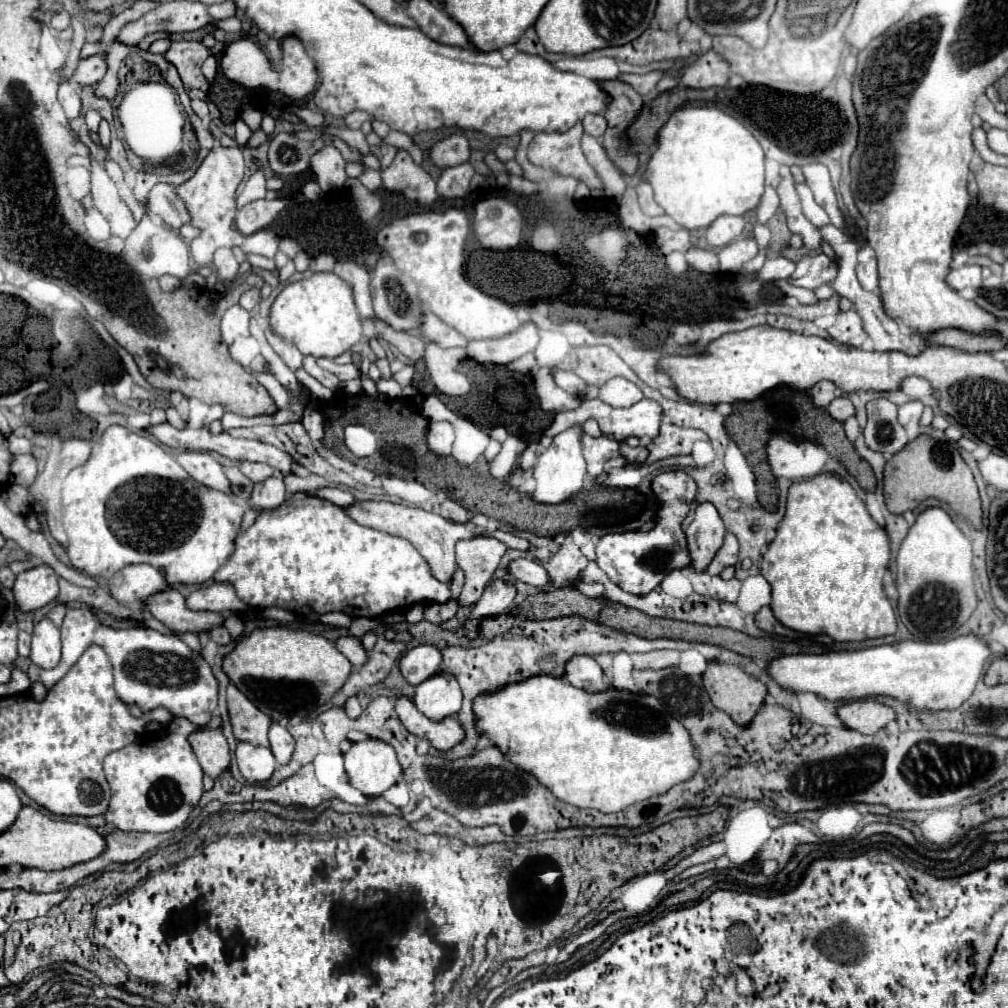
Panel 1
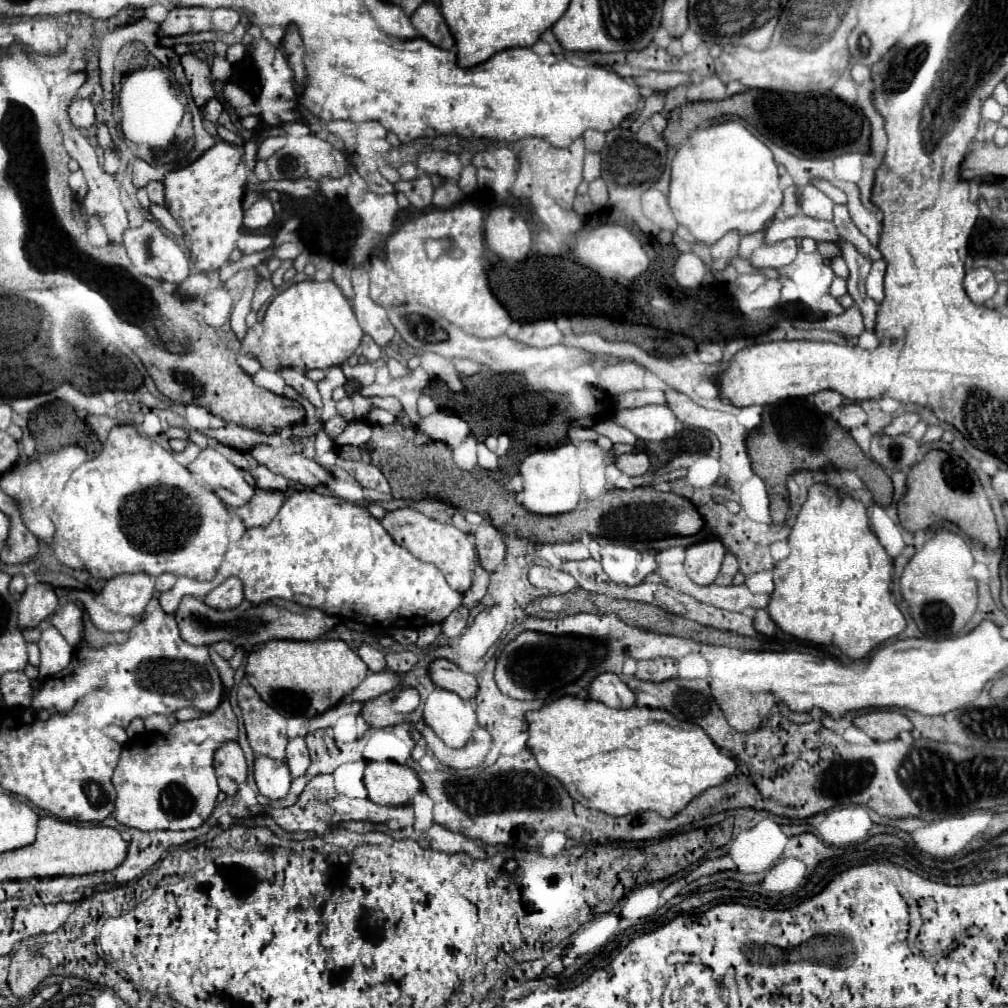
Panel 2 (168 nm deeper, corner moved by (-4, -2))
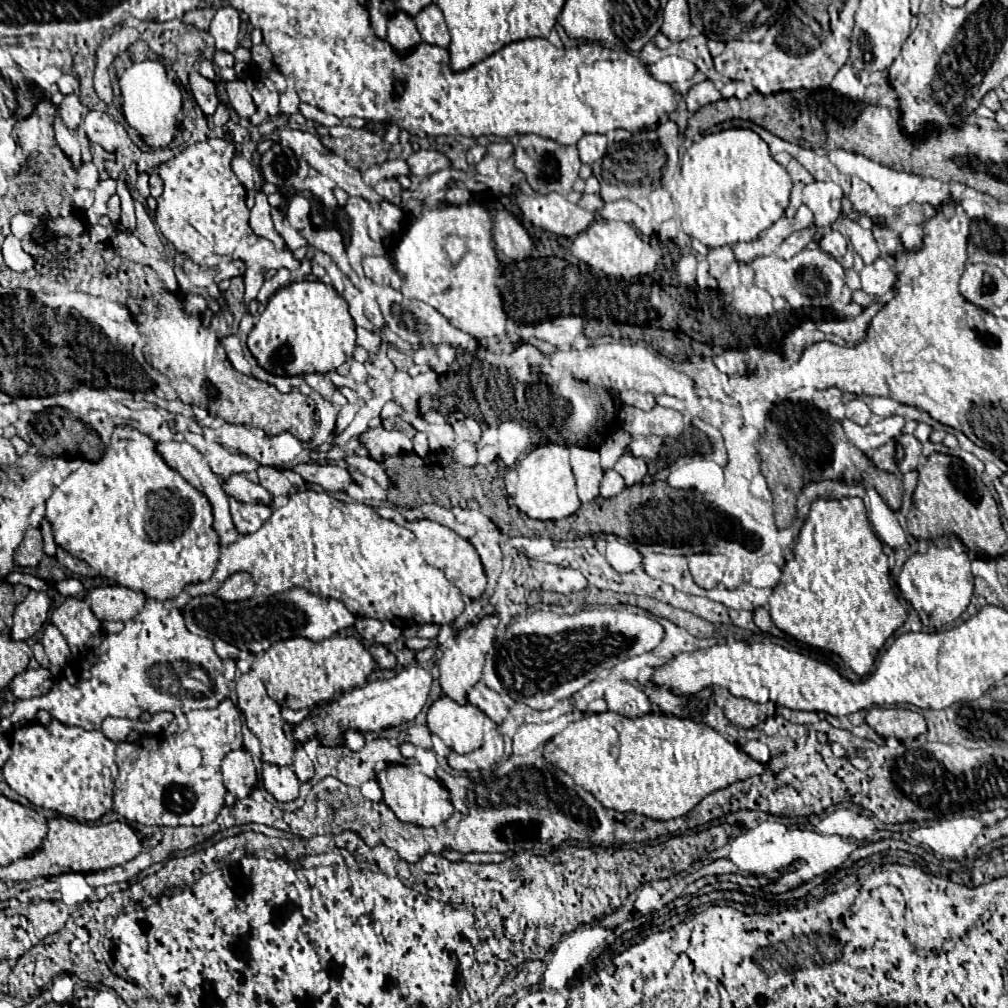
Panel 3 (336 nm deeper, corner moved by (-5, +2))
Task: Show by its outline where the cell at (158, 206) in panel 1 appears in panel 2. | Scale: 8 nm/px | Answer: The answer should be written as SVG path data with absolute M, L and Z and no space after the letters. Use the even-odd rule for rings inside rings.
M152 181L152 183L146 187L146 191L148 191L148 197L150 197L150 201L152 201L154 205L166 207L166 201L164 201L164 183L162 183L162 181Z

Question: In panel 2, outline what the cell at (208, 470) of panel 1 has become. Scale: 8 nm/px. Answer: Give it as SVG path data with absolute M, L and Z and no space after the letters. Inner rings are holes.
M212 447L202 449L188 469L198 473L228 507L240 507L254 495L254 487L244 481L242 471Z

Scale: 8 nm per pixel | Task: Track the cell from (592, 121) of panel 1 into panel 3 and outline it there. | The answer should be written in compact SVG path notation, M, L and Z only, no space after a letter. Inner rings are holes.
M585 135L577 143L577 149L579 149L581 163L591 165L591 163L595 163L597 159L603 157L603 153L607 149L607 137L605 135Z

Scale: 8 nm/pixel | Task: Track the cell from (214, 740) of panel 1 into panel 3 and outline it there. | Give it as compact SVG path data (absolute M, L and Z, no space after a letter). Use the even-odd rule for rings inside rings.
M243 749L231 751L221 763L223 783L235 799L245 799L257 787L257 771L251 755Z

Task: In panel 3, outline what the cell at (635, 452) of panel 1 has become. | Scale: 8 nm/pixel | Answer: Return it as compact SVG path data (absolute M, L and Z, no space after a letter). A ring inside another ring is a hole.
M625 453L625 455L621 455L619 461L615 463L613 471L623 477L625 485L637 485L637 483L641 483L641 479L645 477L647 465L645 465L643 459L639 459L639 457L631 455L631 453Z

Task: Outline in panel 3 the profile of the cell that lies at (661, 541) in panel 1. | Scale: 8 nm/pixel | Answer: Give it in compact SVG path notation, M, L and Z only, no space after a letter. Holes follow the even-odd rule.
M609 539L607 541L607 551L605 557L609 561L609 565L619 571L619 573L631 573L631 571L639 571L641 569L641 555L635 547L621 543L619 539Z

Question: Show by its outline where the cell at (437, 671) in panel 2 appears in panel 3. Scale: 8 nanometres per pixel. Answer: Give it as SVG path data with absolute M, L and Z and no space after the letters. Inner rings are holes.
M477 683L477 685L473 687L473 691L467 695L467 701L469 701L473 707L481 709L481 711L483 711L491 721L495 721L495 723L503 723L505 717L507 717L507 711L509 711L509 707L507 707L507 703L503 701L503 697L497 695L495 691L487 689L483 683Z

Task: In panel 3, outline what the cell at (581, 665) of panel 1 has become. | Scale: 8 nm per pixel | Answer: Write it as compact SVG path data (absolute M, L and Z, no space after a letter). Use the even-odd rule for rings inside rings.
M627 681L611 683L605 693L605 703L611 713L621 713L623 717L643 717L651 711L649 697Z

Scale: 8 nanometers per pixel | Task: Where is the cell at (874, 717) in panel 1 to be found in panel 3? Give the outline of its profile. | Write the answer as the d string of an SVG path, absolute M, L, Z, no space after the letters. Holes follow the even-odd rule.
M873 707L867 711L865 717L867 725L883 739L895 737L895 739L907 739L907 737L919 737L927 731L925 719L921 713L915 713L911 709L899 709L899 707Z

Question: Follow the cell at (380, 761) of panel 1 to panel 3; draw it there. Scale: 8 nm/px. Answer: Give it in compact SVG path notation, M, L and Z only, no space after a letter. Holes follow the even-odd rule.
M391 765L389 769L377 773L377 783L383 791L385 805L395 813L395 817L403 823L413 823L419 827L437 827L453 813L451 801L447 801L447 789L435 779L429 779L423 773L413 773L405 765ZM435 807L435 813L431 813ZM431 809L431 811L429 811Z

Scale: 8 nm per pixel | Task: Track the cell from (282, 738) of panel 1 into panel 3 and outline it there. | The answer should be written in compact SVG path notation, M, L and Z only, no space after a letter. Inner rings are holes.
M299 745L299 747L297 747L297 753L295 753L293 771L295 771L295 775L297 775L297 779L299 779L301 783L313 779L313 775L315 775L315 767L313 767L313 765L315 765L315 761L307 755L305 745Z

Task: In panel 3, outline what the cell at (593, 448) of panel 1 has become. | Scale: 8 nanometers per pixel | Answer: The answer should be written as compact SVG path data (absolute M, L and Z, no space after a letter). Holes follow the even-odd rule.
M571 447L571 469L577 483L577 495L583 503L589 503L599 495L599 483L603 479L603 469L599 465L599 455L593 449Z

